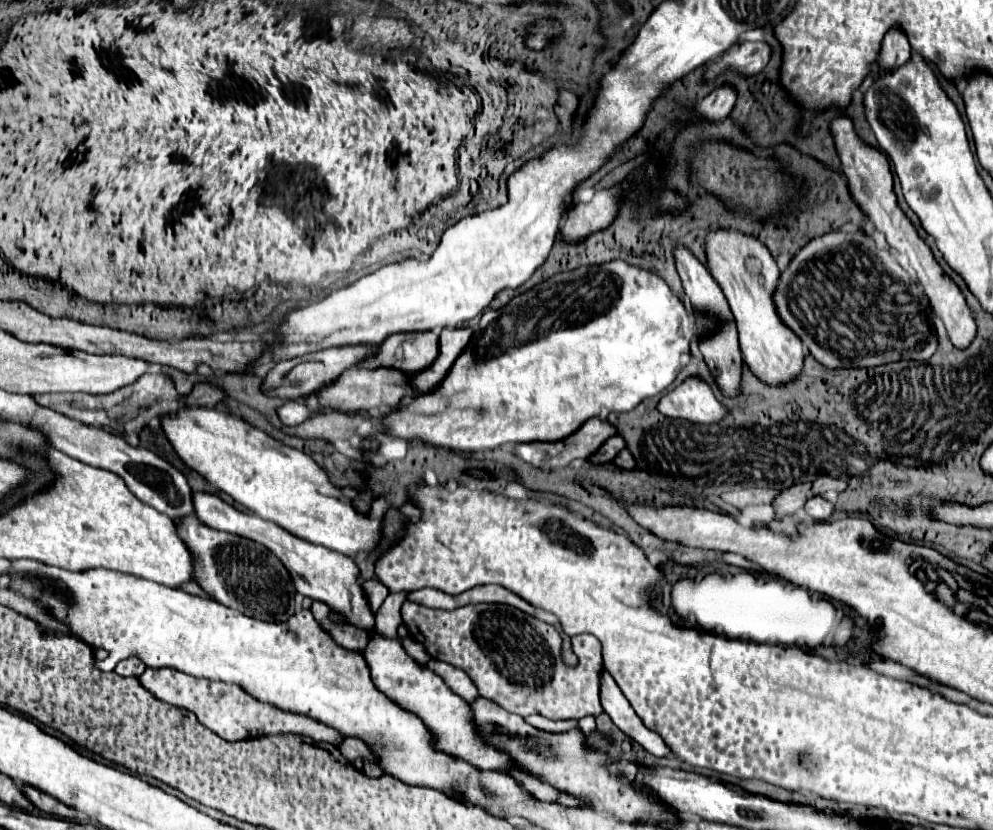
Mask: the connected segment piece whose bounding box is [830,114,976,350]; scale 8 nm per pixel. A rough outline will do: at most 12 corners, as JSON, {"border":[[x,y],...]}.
{"border":[[830,122],[850,194],[908,258],[956,348],[976,336],[960,288],[896,204],[888,158]]}

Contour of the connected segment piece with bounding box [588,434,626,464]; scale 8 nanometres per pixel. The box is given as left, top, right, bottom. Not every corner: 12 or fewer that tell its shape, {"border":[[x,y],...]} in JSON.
{"border":[[616,434],[588,458],[590,464],[610,462],[624,446]]}

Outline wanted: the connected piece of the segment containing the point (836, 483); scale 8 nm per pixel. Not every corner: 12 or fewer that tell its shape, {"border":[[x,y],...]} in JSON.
{"border":[[818,478],[812,484],[814,494],[842,492],[846,482],[836,478]]}

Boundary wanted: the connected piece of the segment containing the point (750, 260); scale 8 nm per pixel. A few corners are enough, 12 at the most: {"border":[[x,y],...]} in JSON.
{"border":[[752,236],[706,238],[750,370],[794,380],[806,348],[782,324],[776,260]]}

